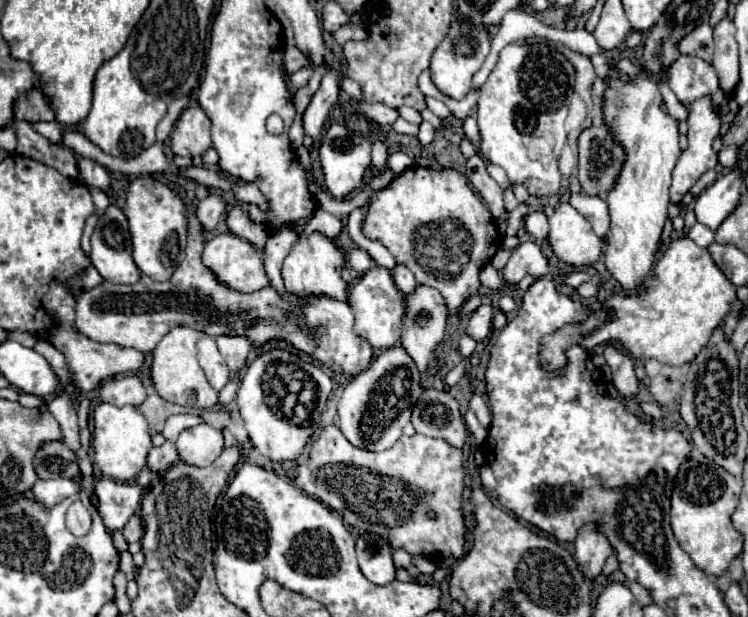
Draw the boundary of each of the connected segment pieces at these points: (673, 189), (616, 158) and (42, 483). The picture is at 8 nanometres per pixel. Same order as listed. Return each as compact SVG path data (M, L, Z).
M702 96L702 98L696 98L694 102L682 102L684 108L688 110L688 148L680 152L678 156L678 162L674 166L674 172L672 172L672 186L670 186L670 204L680 204L680 200L684 198L684 194L696 184L696 180L712 170L716 164L718 164L718 158L716 158L716 152L712 148L712 140L718 136L720 132L720 124L722 124L722 114L720 114L720 108L714 106L712 102L712 96Z
M600 122L600 124L592 124L592 126L584 128L578 136L578 154L580 154L578 180L580 180L580 186L582 186L582 194L584 196L608 194L616 186L620 170L626 162L626 150L622 148L622 144L616 142L610 126L606 122Z
M56 478L56 480L38 480L32 488L32 494L34 494L36 502L40 502L46 510L50 510L64 498L76 494L78 490L80 490L80 486L76 480Z

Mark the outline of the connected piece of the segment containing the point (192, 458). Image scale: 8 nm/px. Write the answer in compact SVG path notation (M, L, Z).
M198 424L196 428L184 430L176 440L180 462L190 466L210 466L222 452L222 448L222 432L208 424Z

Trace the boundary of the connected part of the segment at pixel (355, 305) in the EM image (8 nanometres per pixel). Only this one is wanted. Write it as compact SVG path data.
M374 266L370 272L366 272L356 286L350 288L348 302L356 316L356 326L360 336L364 336L374 350L386 350L392 348L402 334L402 322L404 322L404 296L398 290L392 270L384 266Z

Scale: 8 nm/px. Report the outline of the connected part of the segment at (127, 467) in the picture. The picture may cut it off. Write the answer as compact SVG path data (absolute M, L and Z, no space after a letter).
M102 402L94 408L94 430L92 430L92 444L94 444L94 464L100 468L104 476L114 480L130 482L138 476L138 472L146 466L148 450L152 448L148 422L140 414L136 406L114 406Z

